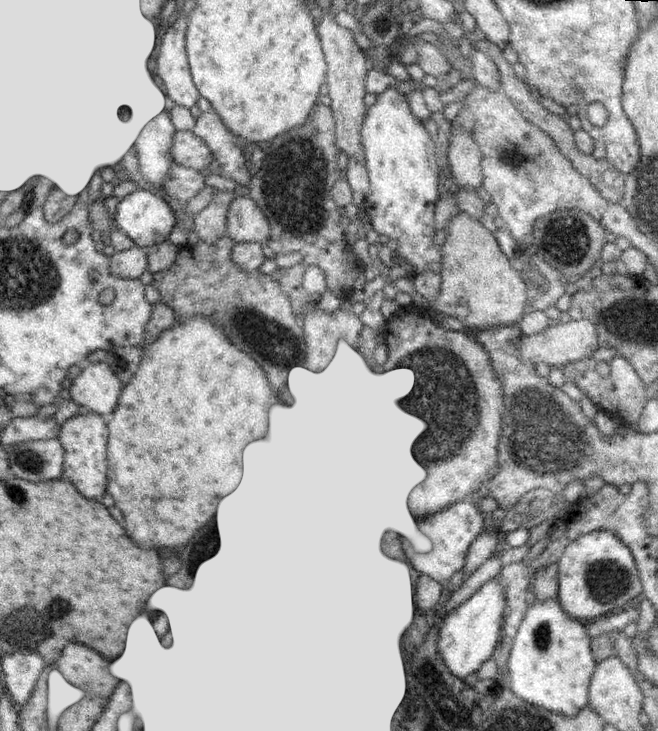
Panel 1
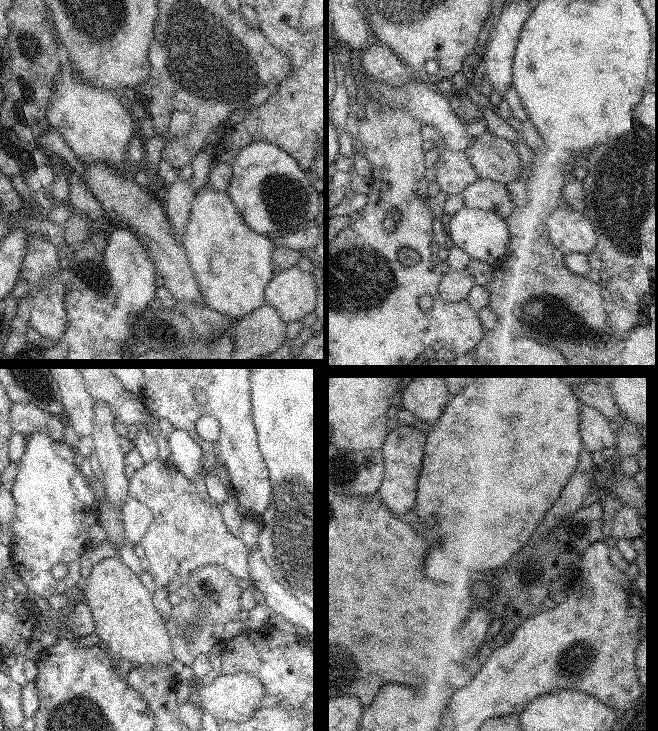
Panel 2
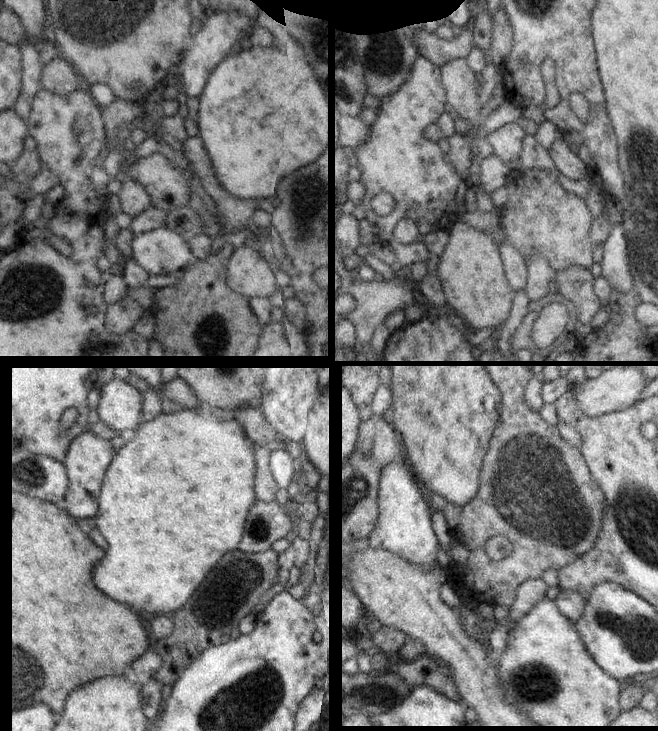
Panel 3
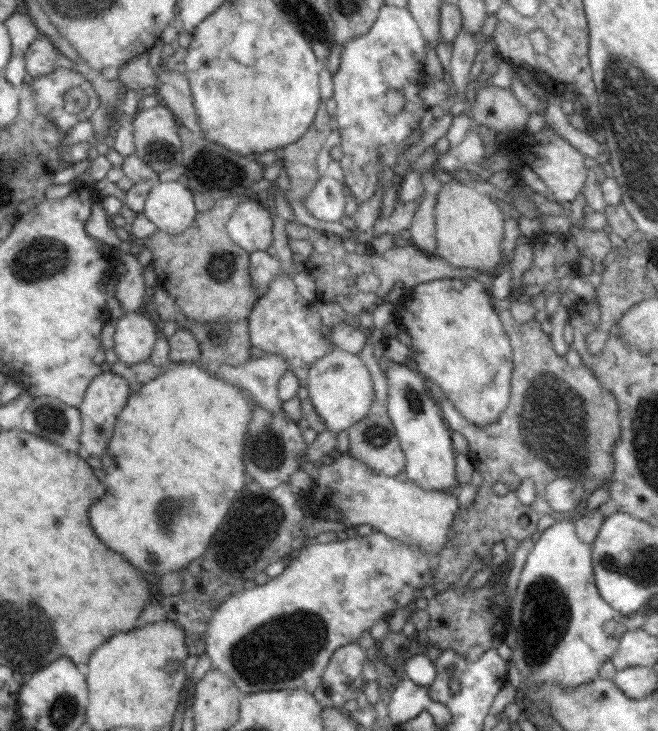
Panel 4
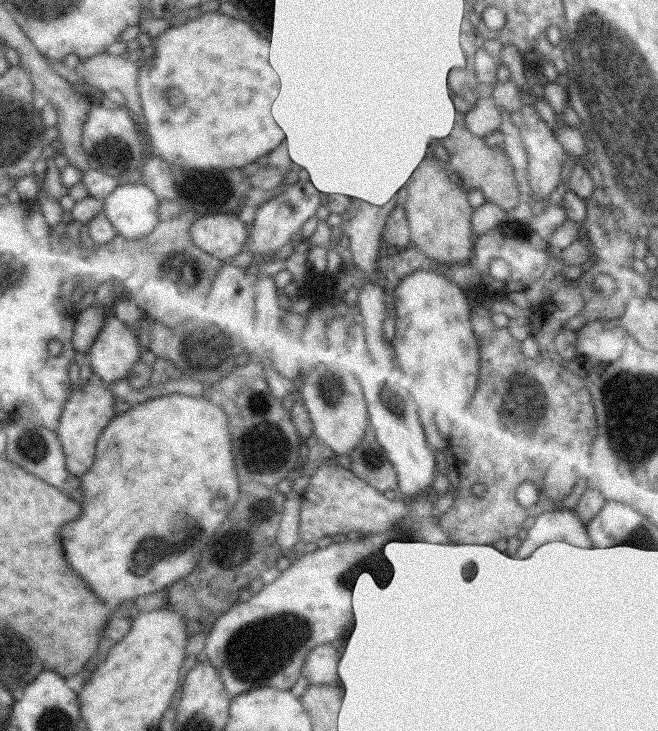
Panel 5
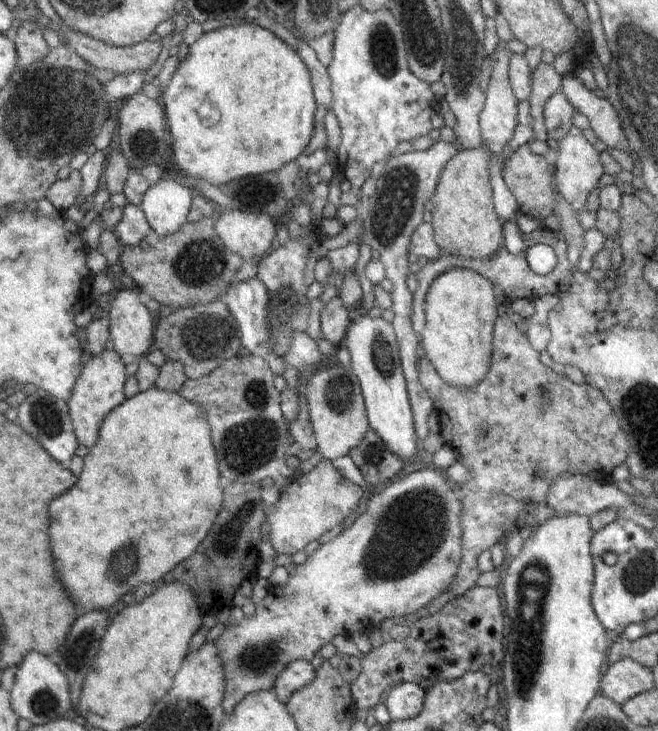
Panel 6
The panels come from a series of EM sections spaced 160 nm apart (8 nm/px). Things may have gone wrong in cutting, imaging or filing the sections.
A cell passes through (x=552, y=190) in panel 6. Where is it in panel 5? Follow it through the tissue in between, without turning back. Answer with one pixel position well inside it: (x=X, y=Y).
(x=490, y=170)

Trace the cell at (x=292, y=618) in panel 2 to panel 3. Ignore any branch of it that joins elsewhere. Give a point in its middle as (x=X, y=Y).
(x=615, y=269)

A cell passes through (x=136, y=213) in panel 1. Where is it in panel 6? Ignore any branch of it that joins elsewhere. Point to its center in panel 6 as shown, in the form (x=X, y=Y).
(x=165, y=206)

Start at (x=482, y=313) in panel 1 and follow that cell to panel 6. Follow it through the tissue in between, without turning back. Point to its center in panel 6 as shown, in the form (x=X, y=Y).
(x=465, y=224)

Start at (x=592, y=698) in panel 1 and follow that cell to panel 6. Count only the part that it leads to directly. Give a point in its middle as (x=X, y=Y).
(x=623, y=680)

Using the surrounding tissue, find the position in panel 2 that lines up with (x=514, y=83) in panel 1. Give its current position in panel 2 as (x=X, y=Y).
(x=161, y=440)

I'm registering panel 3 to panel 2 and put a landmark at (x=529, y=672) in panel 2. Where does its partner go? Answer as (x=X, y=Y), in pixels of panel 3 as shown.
(x=207, y=705)

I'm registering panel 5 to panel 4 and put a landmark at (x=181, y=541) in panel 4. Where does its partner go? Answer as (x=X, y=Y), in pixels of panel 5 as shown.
(x=170, y=550)

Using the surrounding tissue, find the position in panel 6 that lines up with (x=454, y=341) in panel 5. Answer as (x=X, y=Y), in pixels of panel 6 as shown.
(x=473, y=343)

